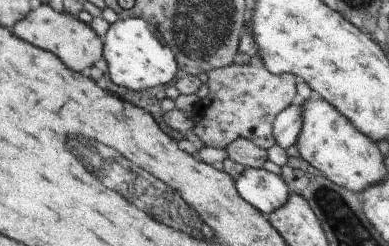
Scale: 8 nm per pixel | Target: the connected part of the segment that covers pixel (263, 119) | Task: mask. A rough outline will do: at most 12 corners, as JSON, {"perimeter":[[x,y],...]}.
{"perimeter":[[258,54],[207,75],[192,133],[221,149],[264,150],[298,78]]}

